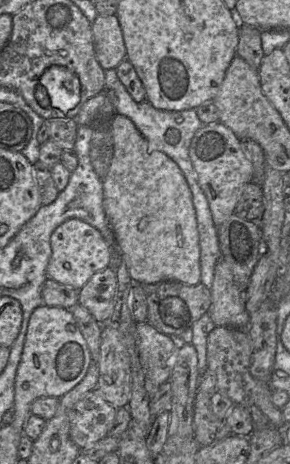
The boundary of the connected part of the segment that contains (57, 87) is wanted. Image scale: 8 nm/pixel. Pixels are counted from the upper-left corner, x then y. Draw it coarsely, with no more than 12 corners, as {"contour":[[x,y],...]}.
{"contour":[[49,67],[40,83],[63,113],[80,102],[80,80],[66,67]]}

